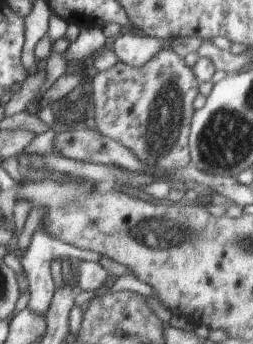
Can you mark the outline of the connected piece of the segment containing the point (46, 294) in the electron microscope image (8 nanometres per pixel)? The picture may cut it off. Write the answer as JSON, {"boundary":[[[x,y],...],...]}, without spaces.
{"boundary":[[[38,227],[36,229],[27,229],[29,234],[30,242],[27,251],[24,256],[20,257],[20,264],[27,275],[27,283],[29,283],[29,303],[28,308],[33,311],[33,315],[43,315],[47,317],[47,311],[51,307],[51,300],[53,299],[53,294],[55,290],[55,283],[53,282],[53,277],[51,276],[50,263],[54,257],[69,257],[70,259],[78,259],[80,261],[88,262],[98,262],[101,259],[99,253],[93,251],[85,251],[81,248],[73,247],[72,245],[67,245],[59,239],[55,239],[53,235],[49,235],[43,227]]]}

